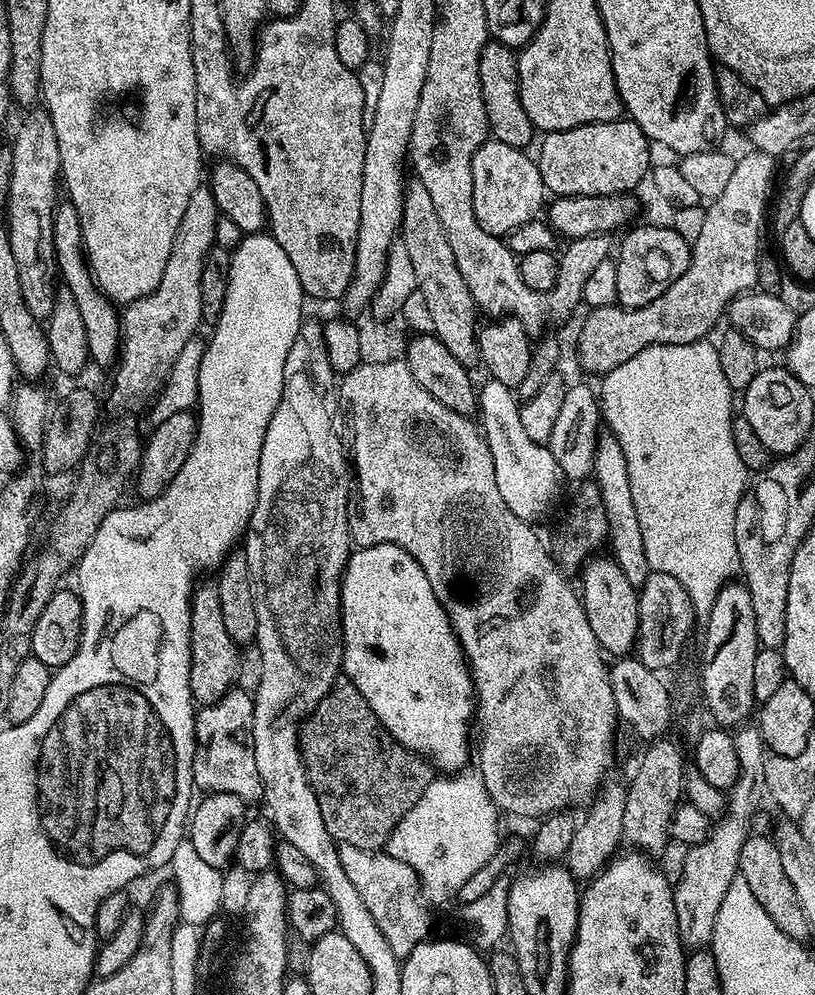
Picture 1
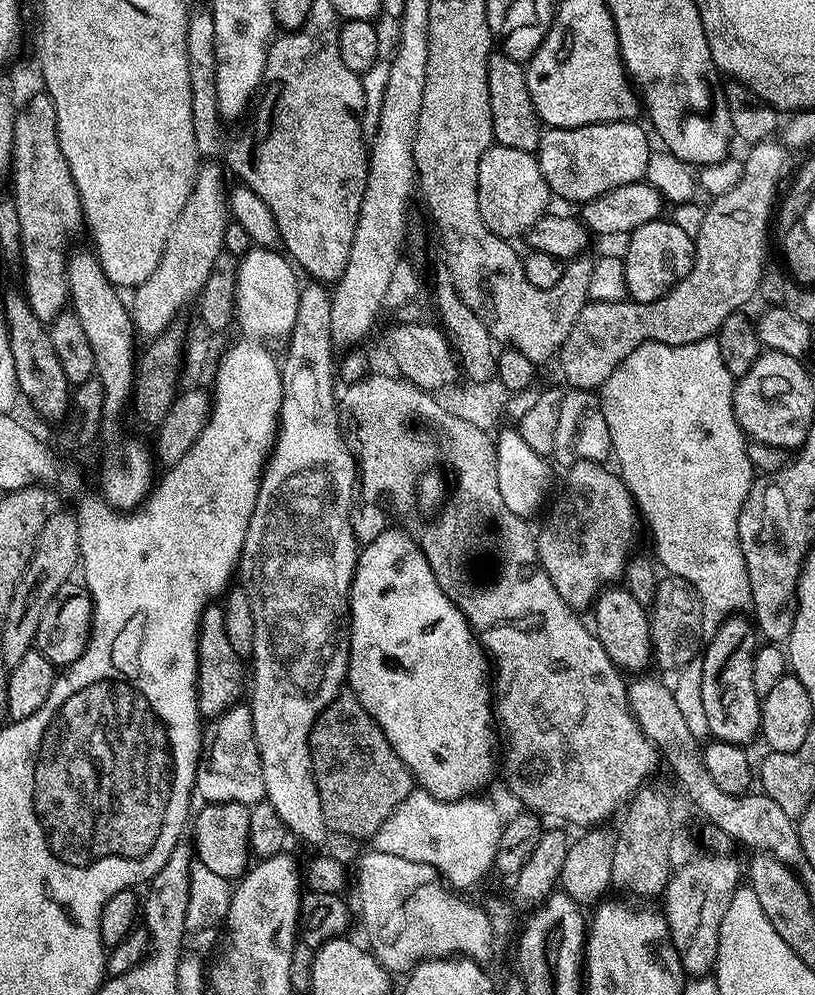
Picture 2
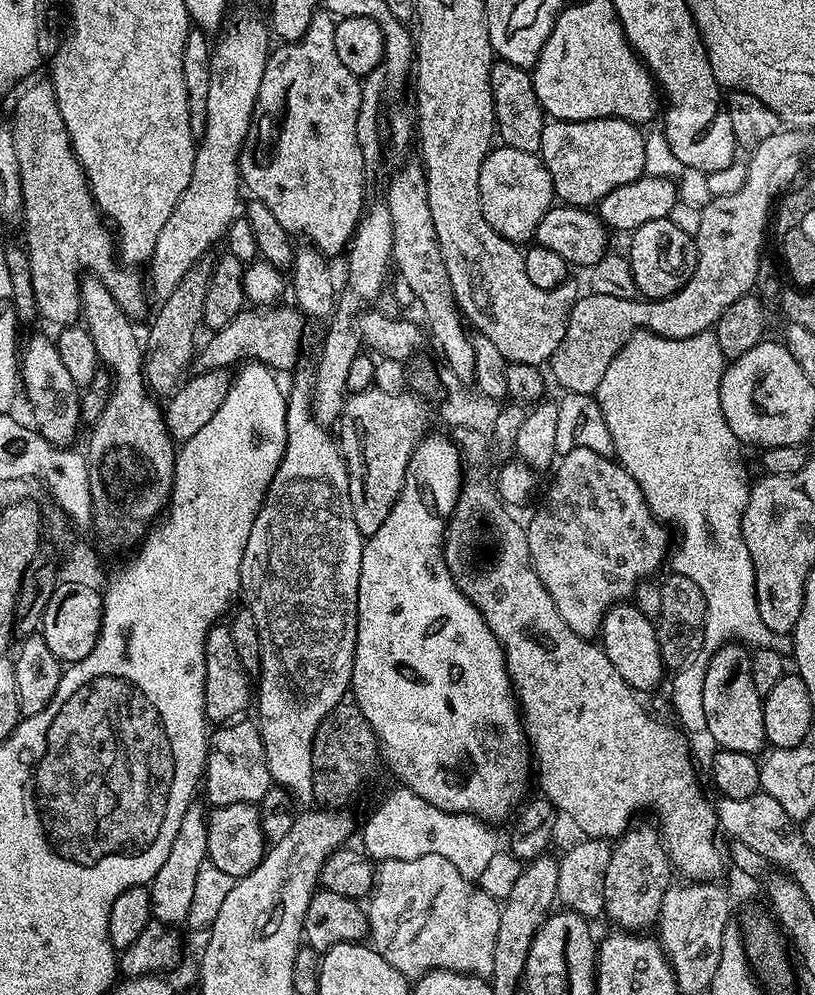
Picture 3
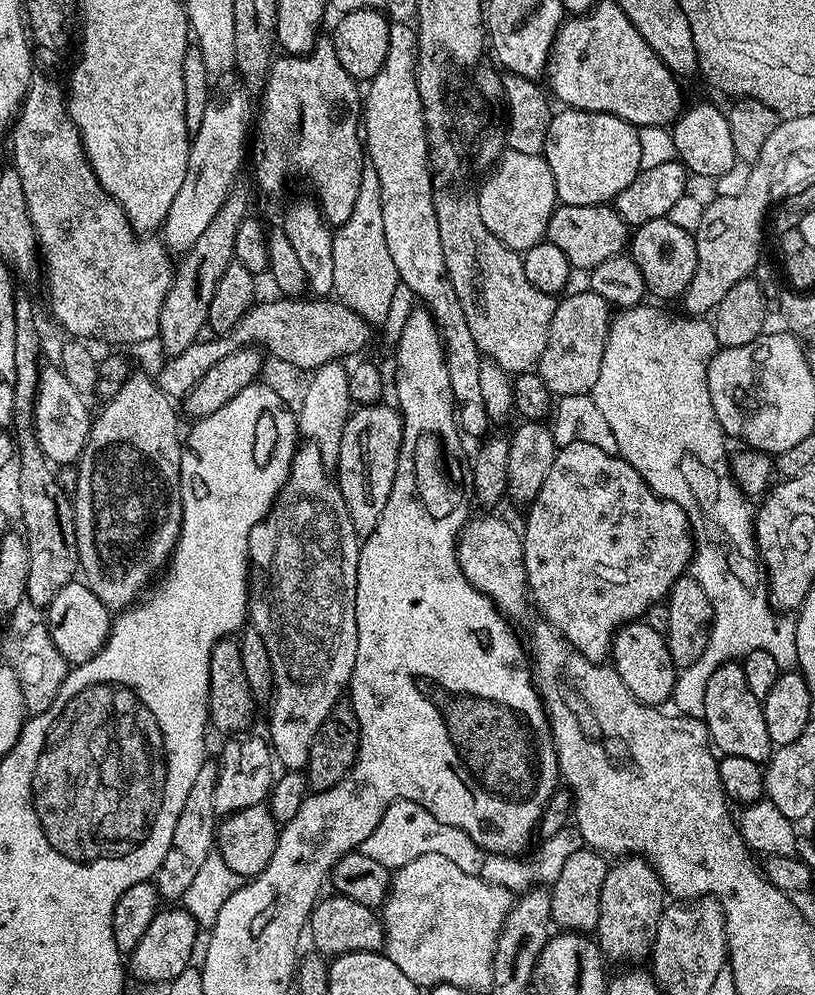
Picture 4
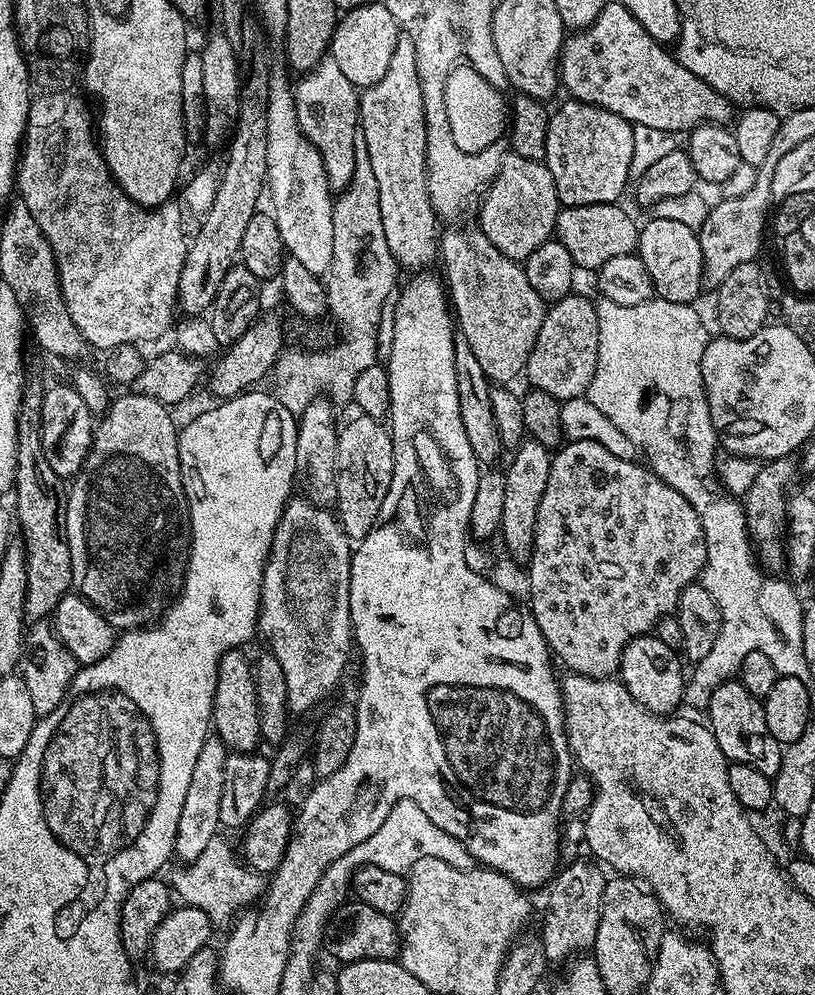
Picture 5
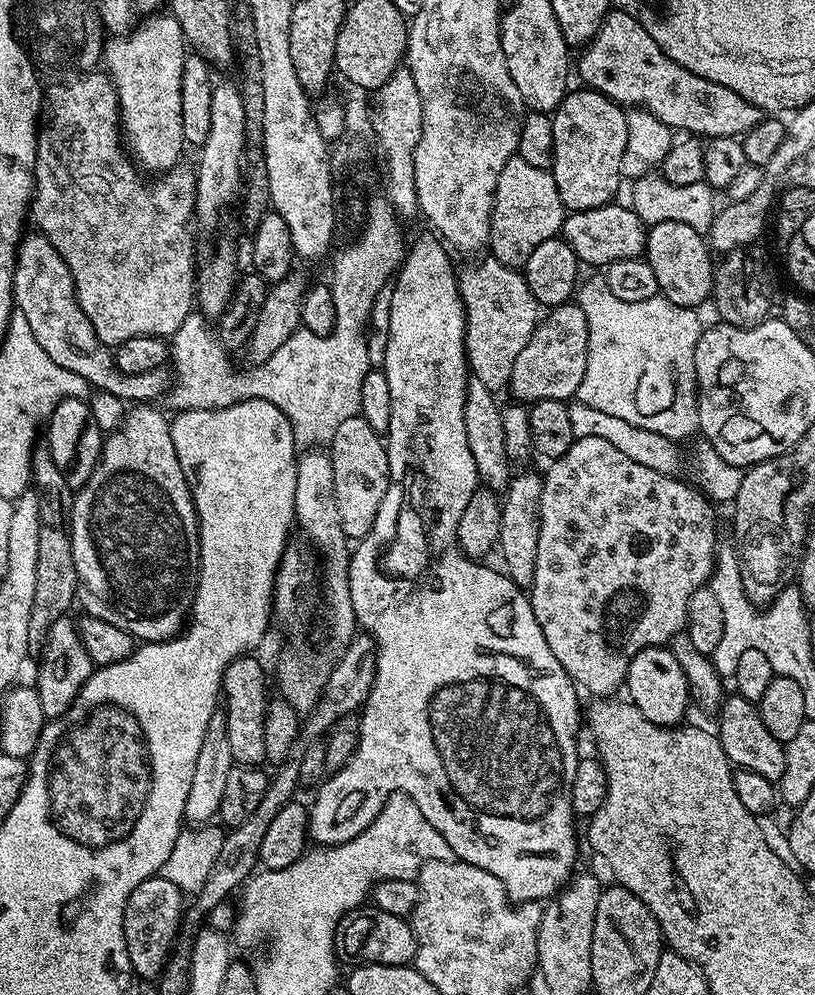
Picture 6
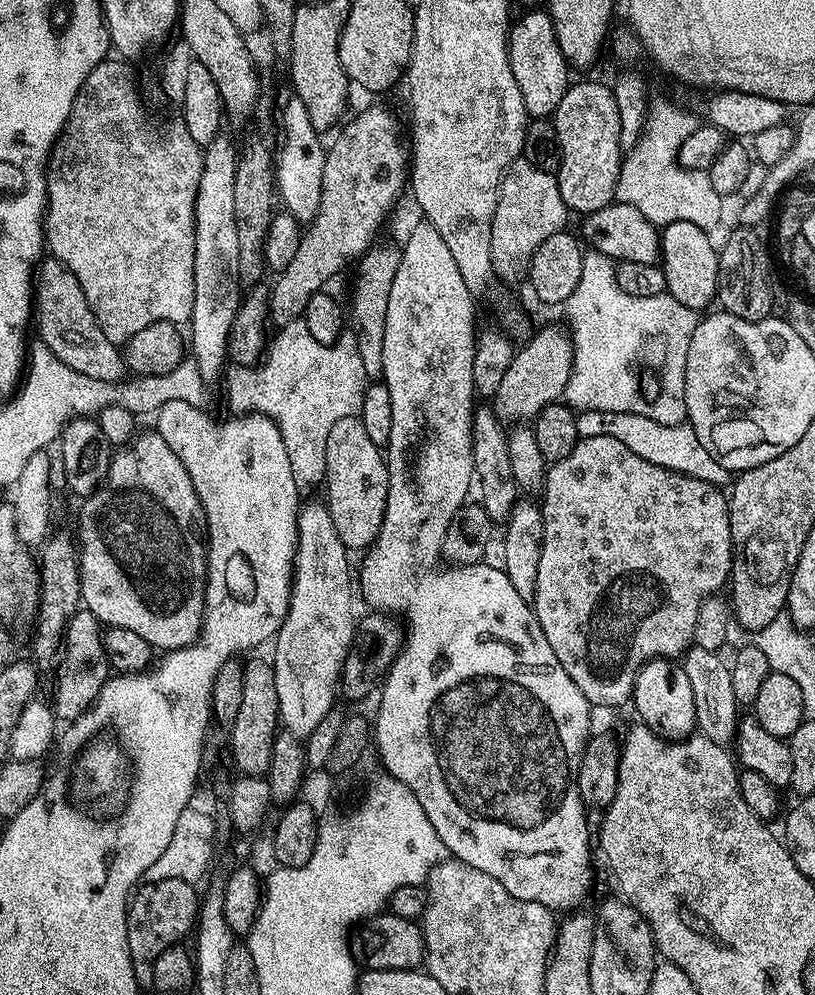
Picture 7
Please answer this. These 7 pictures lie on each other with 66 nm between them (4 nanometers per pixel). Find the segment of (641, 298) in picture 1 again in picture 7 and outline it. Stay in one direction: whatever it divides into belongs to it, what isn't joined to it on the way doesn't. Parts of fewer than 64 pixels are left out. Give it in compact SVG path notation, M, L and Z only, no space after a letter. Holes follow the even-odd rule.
M670 222L663 225L660 233L658 263L666 278L667 295L687 308L703 310L708 303L716 300L720 254L708 235L705 229L694 226L694 222Z

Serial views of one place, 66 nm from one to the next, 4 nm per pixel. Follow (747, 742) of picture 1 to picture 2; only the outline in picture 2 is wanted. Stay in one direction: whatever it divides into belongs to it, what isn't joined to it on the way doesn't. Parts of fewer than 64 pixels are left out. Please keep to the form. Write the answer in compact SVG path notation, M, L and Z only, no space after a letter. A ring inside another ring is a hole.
M700 855L704 856L682 865L681 868L679 865L662 893L662 911L668 920L672 941L685 973L692 978L711 973L715 969L718 930L722 926L722 917L730 907L732 896L742 884L742 864L740 866L735 860L735 855Z

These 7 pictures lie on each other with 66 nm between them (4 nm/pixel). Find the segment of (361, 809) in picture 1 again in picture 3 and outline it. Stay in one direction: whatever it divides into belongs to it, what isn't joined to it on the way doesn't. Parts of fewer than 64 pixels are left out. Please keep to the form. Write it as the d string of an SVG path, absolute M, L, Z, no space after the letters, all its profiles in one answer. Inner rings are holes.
M345 698L322 718L312 743L312 800L317 805L340 810L352 800L352 795L368 780L368 775L376 768L376 759L382 753L376 743L370 722L362 714L355 700Z

